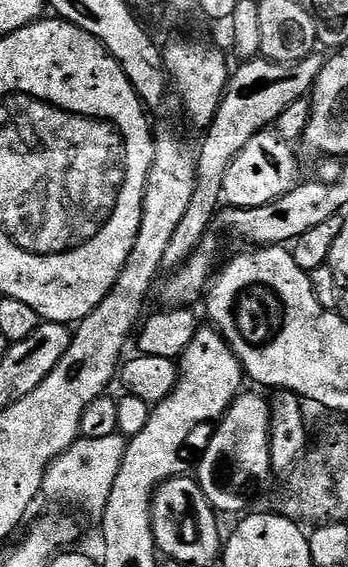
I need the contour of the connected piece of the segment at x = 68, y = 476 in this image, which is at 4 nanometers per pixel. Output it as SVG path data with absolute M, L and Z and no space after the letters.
M120 433L99 438L79 437L59 458L52 460L42 481L43 491L51 490L56 501L71 502L72 505L79 506L88 517L94 520L101 519L108 504L108 496L112 496L112 484L116 484L116 472L120 472L120 464L126 455L126 444L127 439Z

